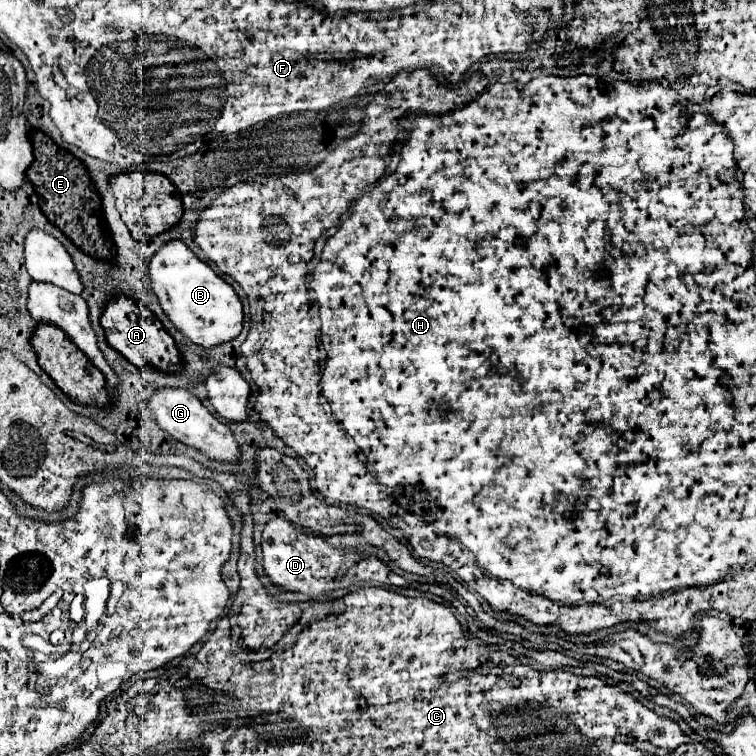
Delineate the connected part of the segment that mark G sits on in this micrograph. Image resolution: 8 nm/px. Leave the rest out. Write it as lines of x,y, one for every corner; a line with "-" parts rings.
161,388
153,394
151,400
147,400
147,410
153,414
157,424
169,432
175,440
197,448
203,452
207,458
217,460
221,464
239,464
241,456
241,444
233,438
233,432
229,430
227,424
219,422
203,404
201,400
191,394
185,388

